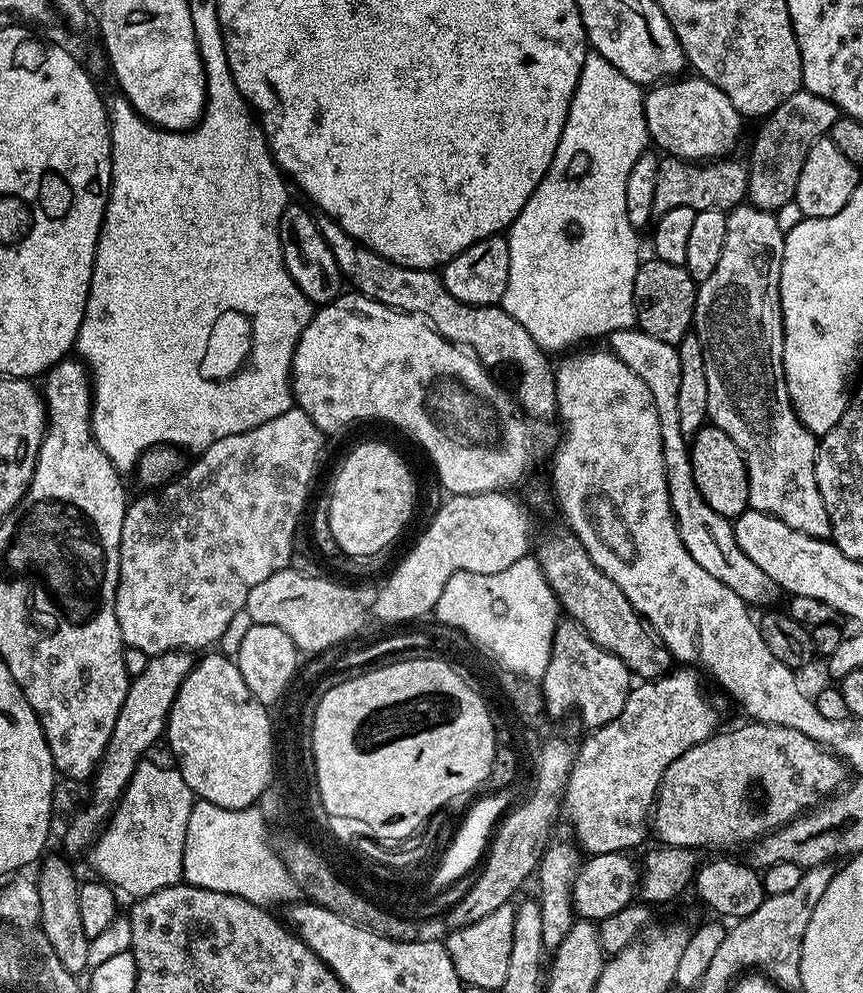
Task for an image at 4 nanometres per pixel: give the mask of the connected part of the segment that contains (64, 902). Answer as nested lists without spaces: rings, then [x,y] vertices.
[[[45,855],[39,865],[39,868],[41,867],[40,876],[37,875],[35,877],[38,898],[42,902],[38,928],[39,931],[46,934],[46,938],[50,938],[50,944],[54,946],[54,951],[58,954],[59,961],[62,962],[63,966],[66,966],[68,973],[71,976],[79,977],[89,971],[89,939],[86,930],[82,930],[82,917],[80,917],[78,911],[78,890],[80,889],[81,881],[79,879],[76,880],[71,866],[67,864],[69,861],[63,855],[60,856]]]

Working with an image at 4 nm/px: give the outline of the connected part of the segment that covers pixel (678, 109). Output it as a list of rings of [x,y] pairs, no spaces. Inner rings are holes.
[[[695,74],[669,78],[649,87],[644,94],[644,113],[651,143],[657,144],[655,147],[661,153],[680,160],[718,160],[727,157],[731,153],[728,151],[740,140],[742,117],[734,110],[734,102],[718,86]]]

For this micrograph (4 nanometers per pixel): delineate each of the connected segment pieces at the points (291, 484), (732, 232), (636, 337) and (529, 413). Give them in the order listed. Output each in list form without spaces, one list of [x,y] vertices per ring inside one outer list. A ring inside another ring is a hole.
[[[298,407],[286,410],[286,414],[278,414],[278,418],[270,418],[270,422],[262,422],[262,426],[254,426],[254,430],[246,430],[242,434],[230,434],[230,438],[218,438],[210,447],[195,457],[192,465],[185,467],[175,480],[155,489],[145,491],[129,503],[126,514],[122,518],[122,542],[120,543],[120,573],[118,574],[118,590],[116,591],[116,613],[118,626],[122,630],[125,645],[134,650],[142,650],[149,658],[169,652],[170,650],[208,650],[219,645],[226,626],[234,619],[234,614],[244,611],[246,598],[250,598],[250,590],[258,586],[258,582],[266,582],[270,574],[280,572],[289,567],[292,543],[296,540],[296,527],[300,524],[300,515],[304,512],[304,503],[308,500],[308,487],[312,484],[312,475],[316,472],[316,463],[320,460],[320,447],[326,440],[325,433],[314,426],[310,417]]]
[[[745,202],[728,212],[726,246],[710,278],[699,281],[696,290],[694,334],[702,342],[706,357],[706,386],[710,390],[708,418],[738,446],[748,468],[748,507],[770,514],[786,526],[819,540],[831,537],[832,527],[814,478],[817,437],[798,418],[790,402],[784,377],[784,319],[780,305],[780,271],[786,254],[785,229],[780,228],[773,213],[753,208]]]
[[[627,328],[621,332],[613,332],[610,337],[610,350],[646,386],[650,386],[650,394],[654,394],[654,402],[658,406],[658,418],[662,426],[662,442],[664,443],[664,465],[666,466],[666,478],[668,479],[668,493],[672,503],[672,513],[678,526],[678,534],[694,562],[714,574],[718,582],[723,582],[742,598],[745,604],[768,604],[778,595],[778,589],[774,578],[765,574],[752,559],[746,558],[738,546],[738,538],[734,538],[732,529],[733,521],[727,516],[718,514],[706,506],[706,498],[698,494],[698,482],[694,482],[694,470],[692,469],[692,454],[690,444],[678,430],[678,385],[682,374],[682,366],[678,363],[678,347],[675,344],[658,342],[650,334],[639,330]]]
[[[317,215],[316,225],[322,238],[326,238],[326,246],[330,246],[330,254],[334,254],[334,262],[338,262],[340,275],[349,285],[356,287],[353,289],[359,295],[369,296],[388,308],[427,320],[438,334],[442,334],[442,338],[452,344],[467,346],[489,370],[496,370],[499,364],[517,364],[520,367],[520,411],[528,418],[556,416],[556,370],[553,361],[548,361],[551,360],[549,353],[530,338],[530,333],[515,318],[506,314],[504,307],[495,304],[470,306],[466,302],[458,302],[458,298],[446,290],[443,279],[435,271],[391,264],[362,242],[350,238],[350,234],[346,234],[346,230],[342,230],[342,226],[329,216]]]

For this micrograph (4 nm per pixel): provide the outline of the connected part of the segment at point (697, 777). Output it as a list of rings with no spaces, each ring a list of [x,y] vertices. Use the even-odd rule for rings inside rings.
[[[747,722],[729,732],[717,731],[698,746],[690,746],[682,758],[674,758],[660,783],[650,828],[661,845],[691,848],[740,848],[769,836],[783,824],[817,807],[825,798],[845,787],[846,765],[839,756],[823,748],[814,738],[786,726]]]

